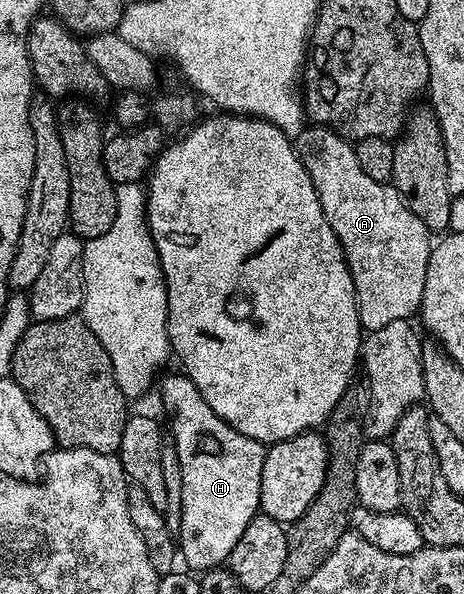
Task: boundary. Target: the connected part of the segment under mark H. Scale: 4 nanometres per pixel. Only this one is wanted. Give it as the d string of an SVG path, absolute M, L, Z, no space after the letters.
M184 372L167 374L159 382L161 406L165 409L166 416L173 418L169 426L167 422L167 430L177 442L179 464L183 468L183 516L179 535L179 558L182 563L185 561L190 566L186 566L190 571L215 570L228 563L235 544L239 544L239 536L243 536L247 524L251 524L251 520L260 511L261 477L267 446L266 443L251 440L251 436L243 436L243 432L235 432L235 428L231 428L231 424L222 420L213 411L211 404L203 400L203 392L195 388L193 381Z

